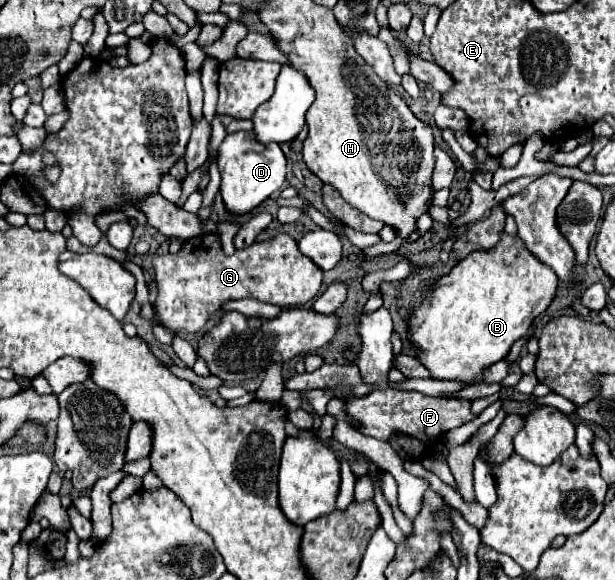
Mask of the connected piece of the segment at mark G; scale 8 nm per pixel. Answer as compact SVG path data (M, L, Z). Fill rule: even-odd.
M206 233L184 241L178 253L154 255L156 273L156 315L162 325L176 333L198 333L208 319L220 311L220 305L234 299L256 299L280 307L300 307L310 303L322 285L322 269L300 253L294 237L280 233L268 241L252 243L246 249L236 249L234 255L224 255L220 237Z

